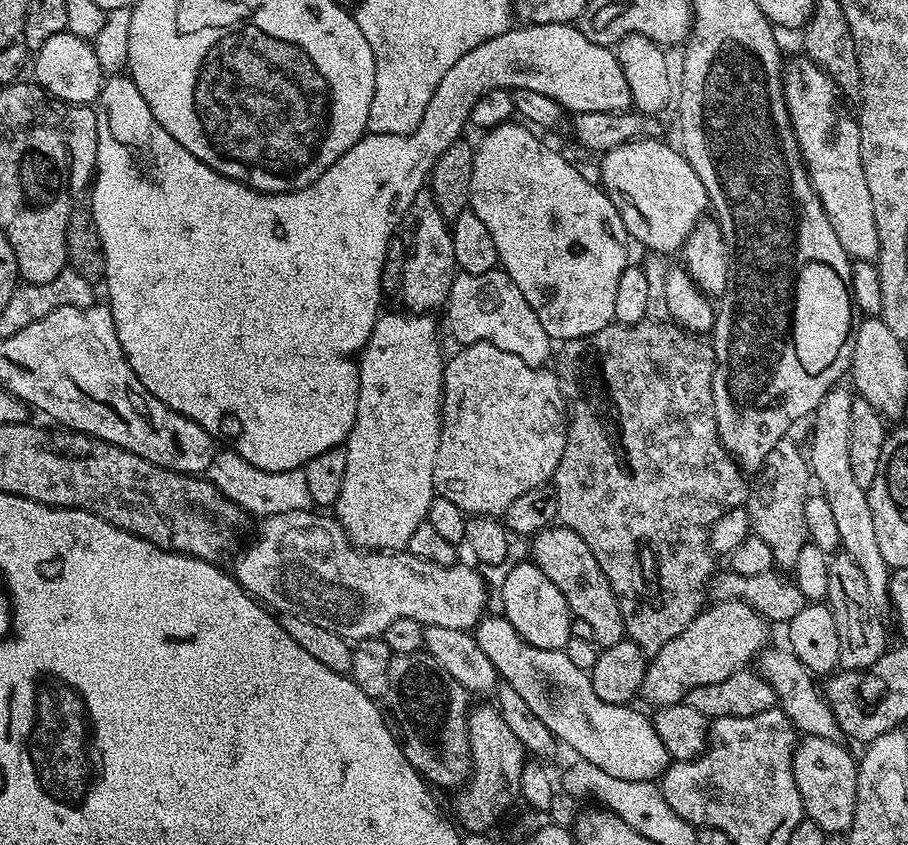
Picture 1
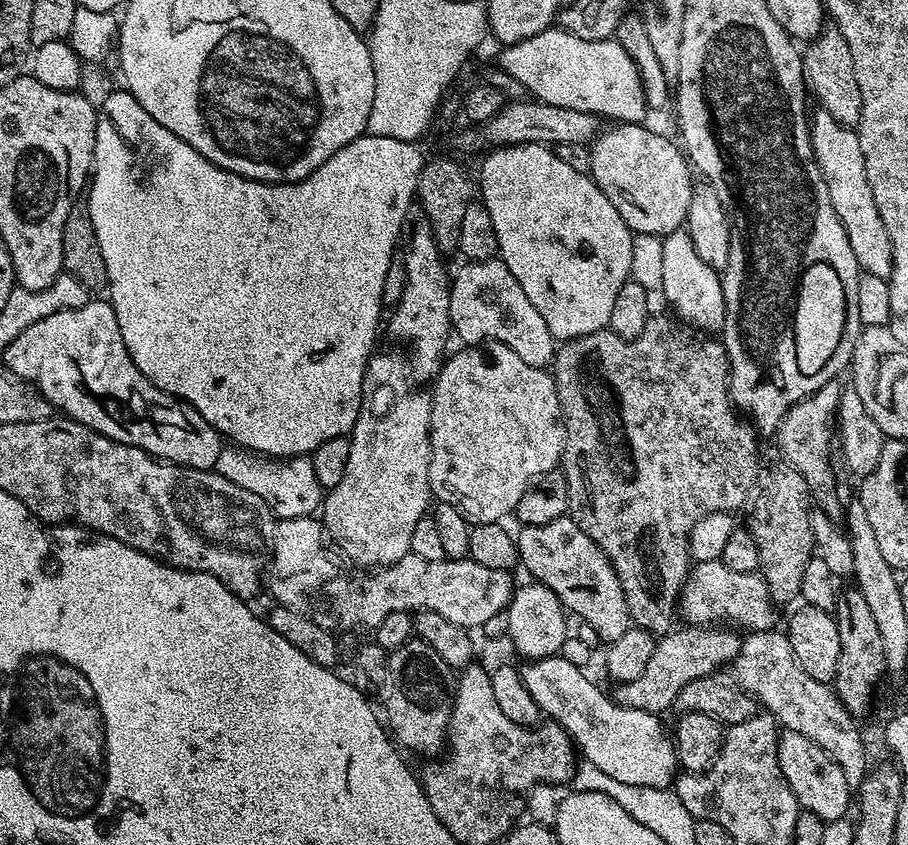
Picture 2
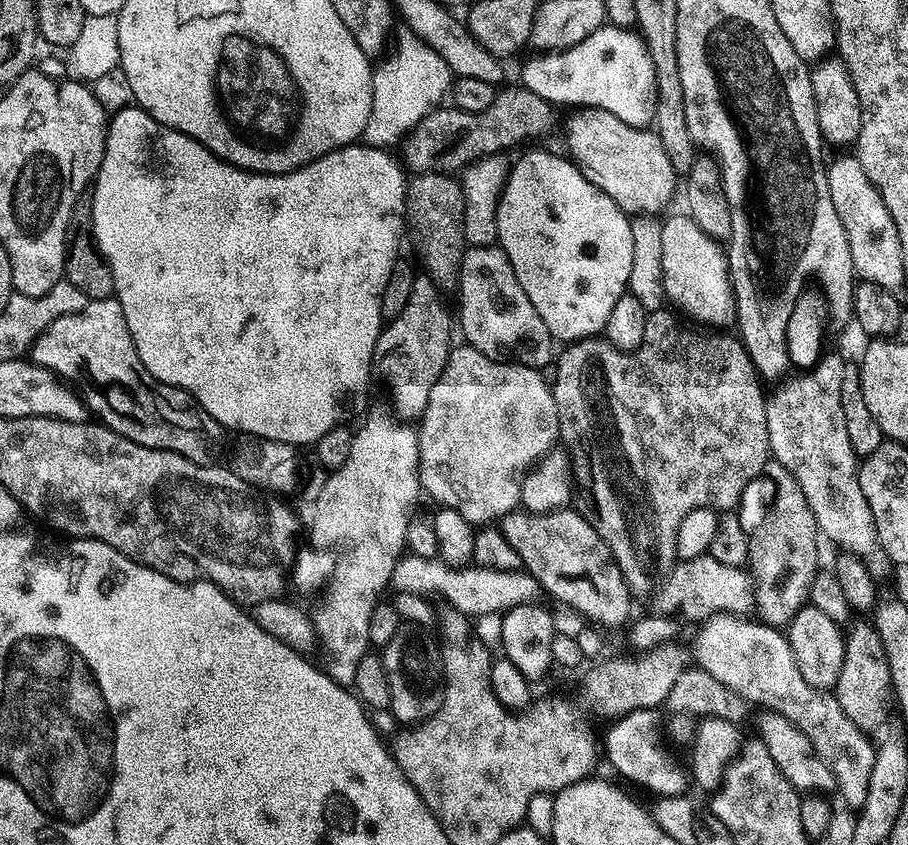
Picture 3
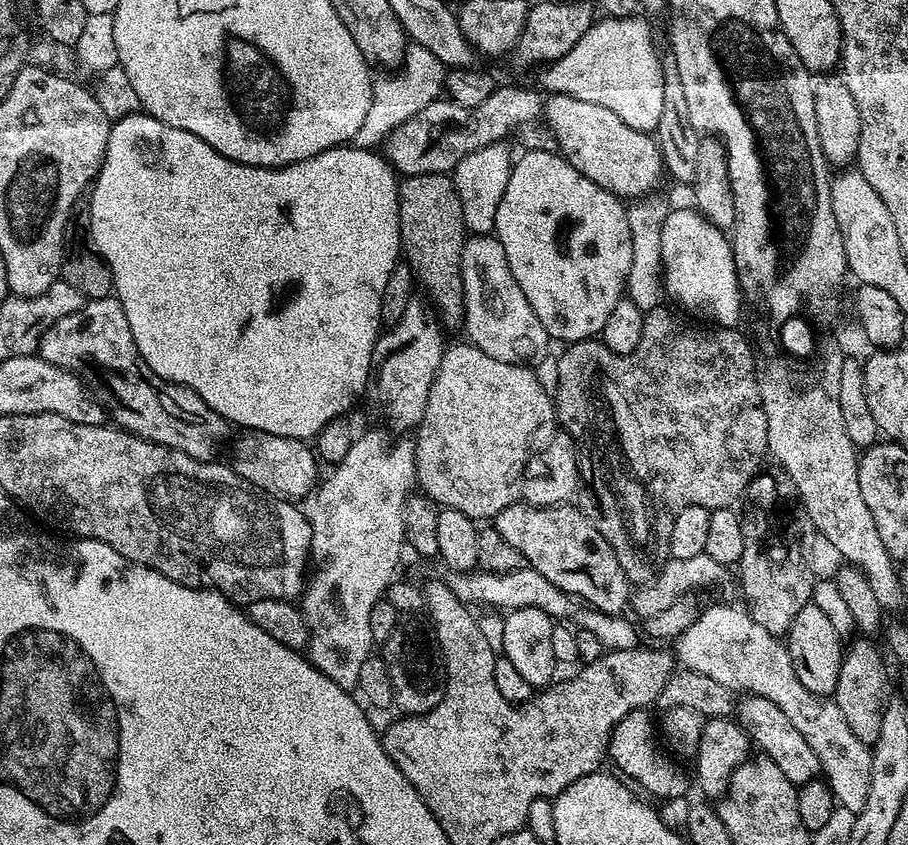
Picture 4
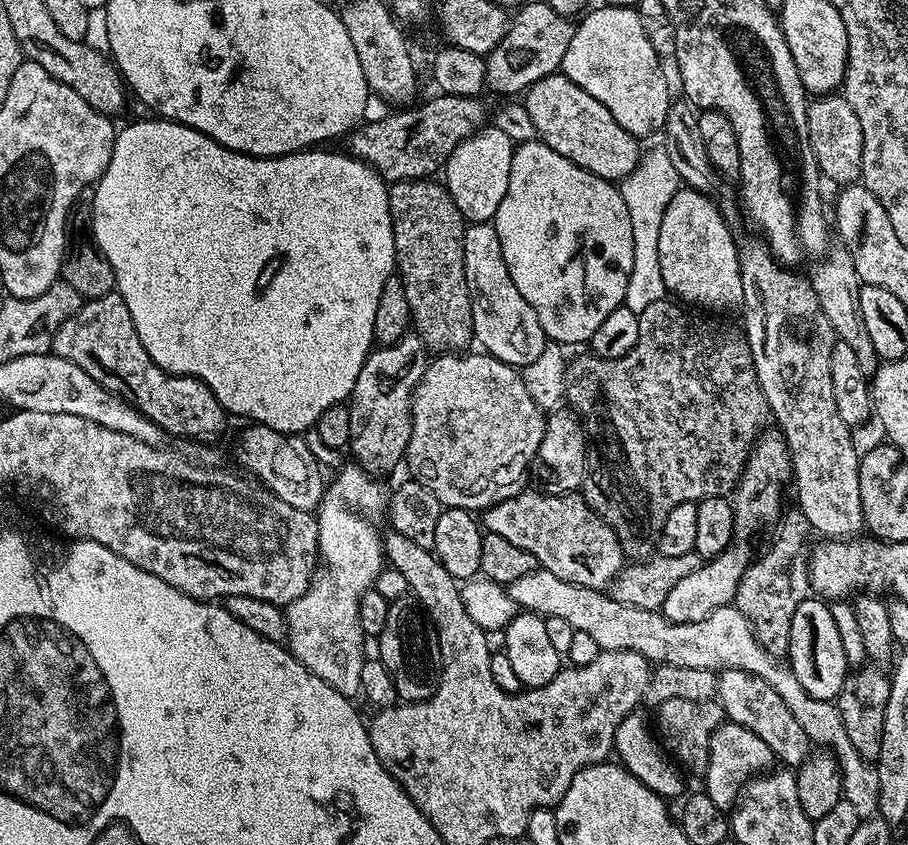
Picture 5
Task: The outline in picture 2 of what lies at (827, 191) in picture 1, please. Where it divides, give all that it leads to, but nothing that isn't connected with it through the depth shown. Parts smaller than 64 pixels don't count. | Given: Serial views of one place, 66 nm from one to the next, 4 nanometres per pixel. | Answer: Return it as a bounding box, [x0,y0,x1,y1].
[810,110,892,280]

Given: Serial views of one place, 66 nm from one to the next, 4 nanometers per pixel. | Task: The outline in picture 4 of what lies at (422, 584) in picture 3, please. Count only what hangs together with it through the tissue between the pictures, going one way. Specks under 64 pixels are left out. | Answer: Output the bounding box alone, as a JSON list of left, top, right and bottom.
[446,566,637,650]

